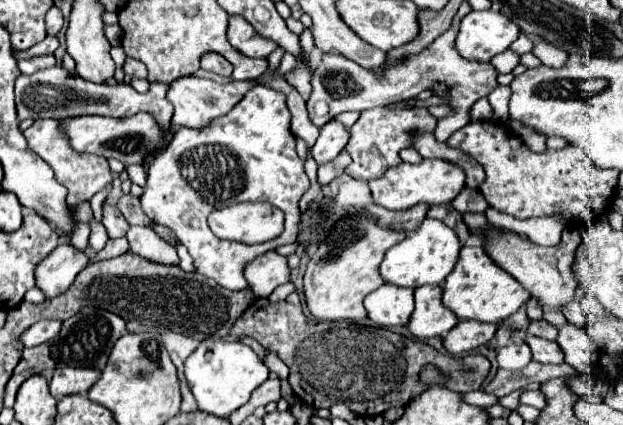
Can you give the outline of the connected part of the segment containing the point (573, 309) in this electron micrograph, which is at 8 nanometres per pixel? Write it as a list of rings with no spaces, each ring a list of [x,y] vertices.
[[[577,293],[577,301],[573,301],[573,305],[569,305],[569,311],[567,311],[567,321],[571,323],[571,325],[575,325],[575,327],[579,327],[579,329],[587,329],[587,317],[583,315],[583,311],[581,311],[581,307],[579,307],[579,297],[581,293]]]

